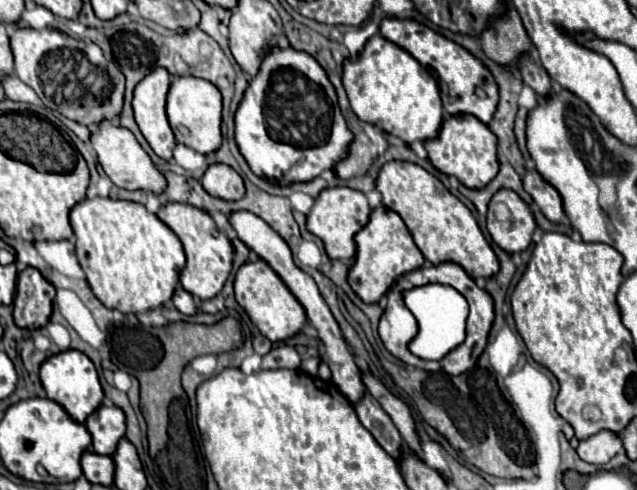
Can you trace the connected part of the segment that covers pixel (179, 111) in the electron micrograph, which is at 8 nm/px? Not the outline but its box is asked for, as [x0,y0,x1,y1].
[166,76,222,154]

